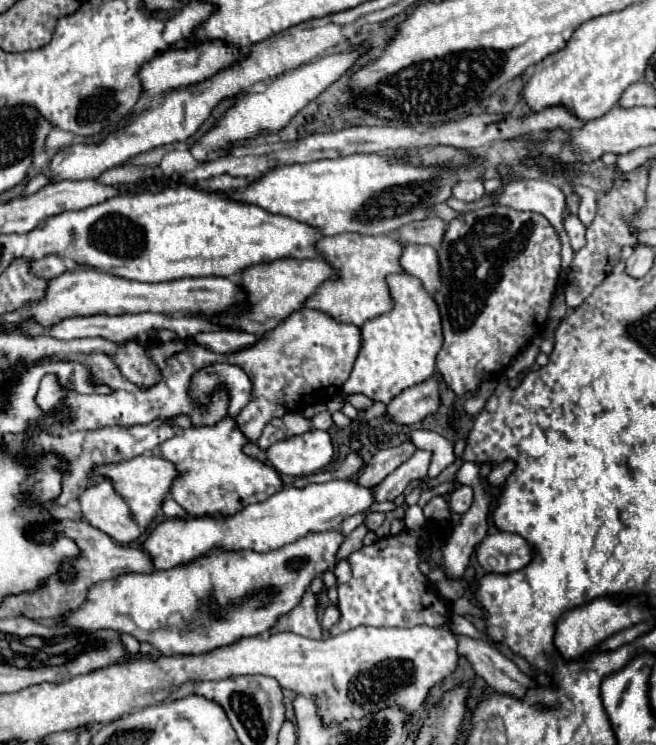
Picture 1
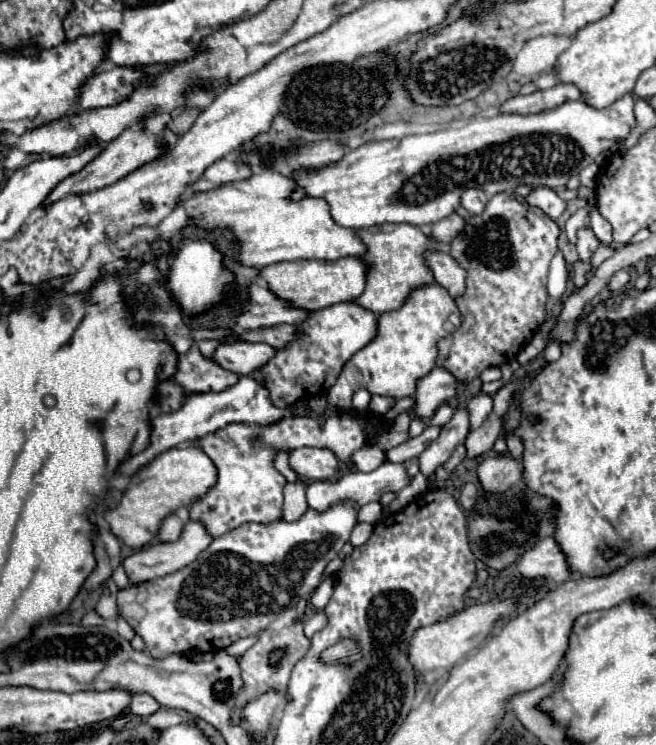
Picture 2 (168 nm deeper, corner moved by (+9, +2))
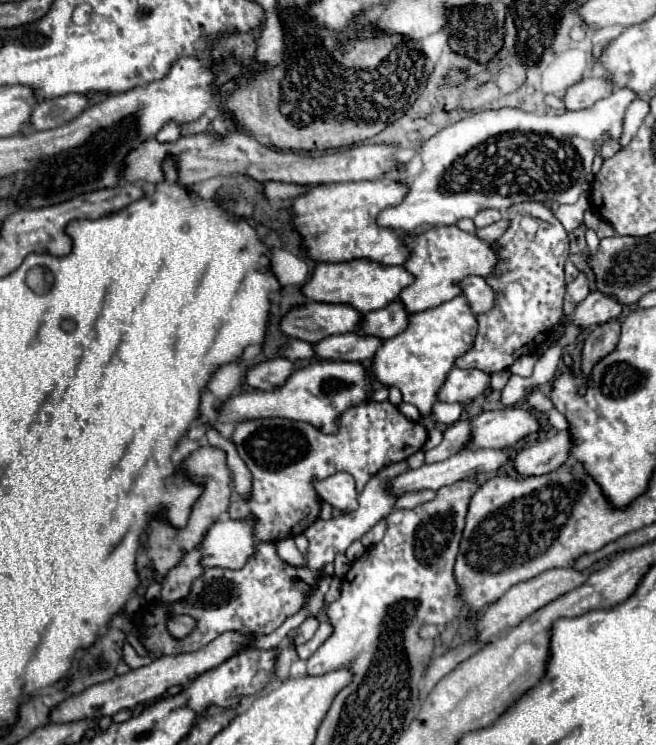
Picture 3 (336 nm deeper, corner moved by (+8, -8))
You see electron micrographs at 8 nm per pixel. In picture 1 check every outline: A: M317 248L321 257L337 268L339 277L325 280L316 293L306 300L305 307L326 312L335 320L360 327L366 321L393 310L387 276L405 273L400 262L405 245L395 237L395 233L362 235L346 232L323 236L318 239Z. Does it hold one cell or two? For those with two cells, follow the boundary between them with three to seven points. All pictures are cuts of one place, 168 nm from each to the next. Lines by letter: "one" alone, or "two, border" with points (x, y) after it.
A: one

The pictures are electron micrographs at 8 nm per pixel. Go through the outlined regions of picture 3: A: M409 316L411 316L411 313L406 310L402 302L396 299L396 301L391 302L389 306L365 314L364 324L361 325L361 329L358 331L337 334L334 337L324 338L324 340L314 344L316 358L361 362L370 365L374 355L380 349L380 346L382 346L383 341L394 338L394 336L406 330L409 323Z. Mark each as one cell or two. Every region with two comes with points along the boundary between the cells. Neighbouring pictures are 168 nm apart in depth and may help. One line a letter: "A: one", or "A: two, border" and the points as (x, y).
A: two, border (356, 333), (377, 335), (383, 340)

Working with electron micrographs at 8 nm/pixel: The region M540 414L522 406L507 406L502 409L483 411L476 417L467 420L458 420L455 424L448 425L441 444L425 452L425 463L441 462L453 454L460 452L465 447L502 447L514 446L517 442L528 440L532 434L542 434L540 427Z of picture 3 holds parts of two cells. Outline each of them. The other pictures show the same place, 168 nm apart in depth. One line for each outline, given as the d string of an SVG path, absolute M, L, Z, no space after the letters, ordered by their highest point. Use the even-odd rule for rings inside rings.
M522 404L483 411L473 418L473 442L469 447L506 448L520 440L526 442L532 434L542 434L540 417Z
M473 419L458 420L455 424L448 425L441 444L425 452L425 463L441 462L453 454L469 447L473 442Z

